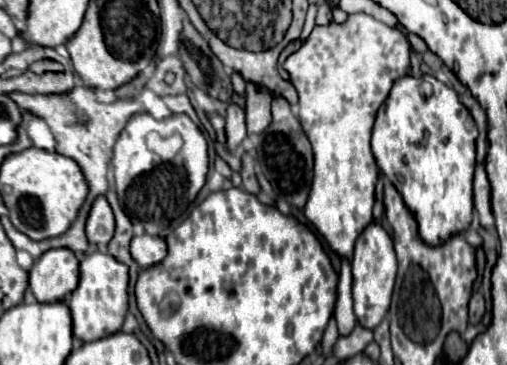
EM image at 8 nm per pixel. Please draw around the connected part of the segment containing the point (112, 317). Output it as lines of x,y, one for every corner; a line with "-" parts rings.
91,253
81,261
79,285
71,293
71,317
73,317
73,335
81,341
95,341
107,335
113,335
121,329
127,313
127,283
129,269
115,261
109,253

